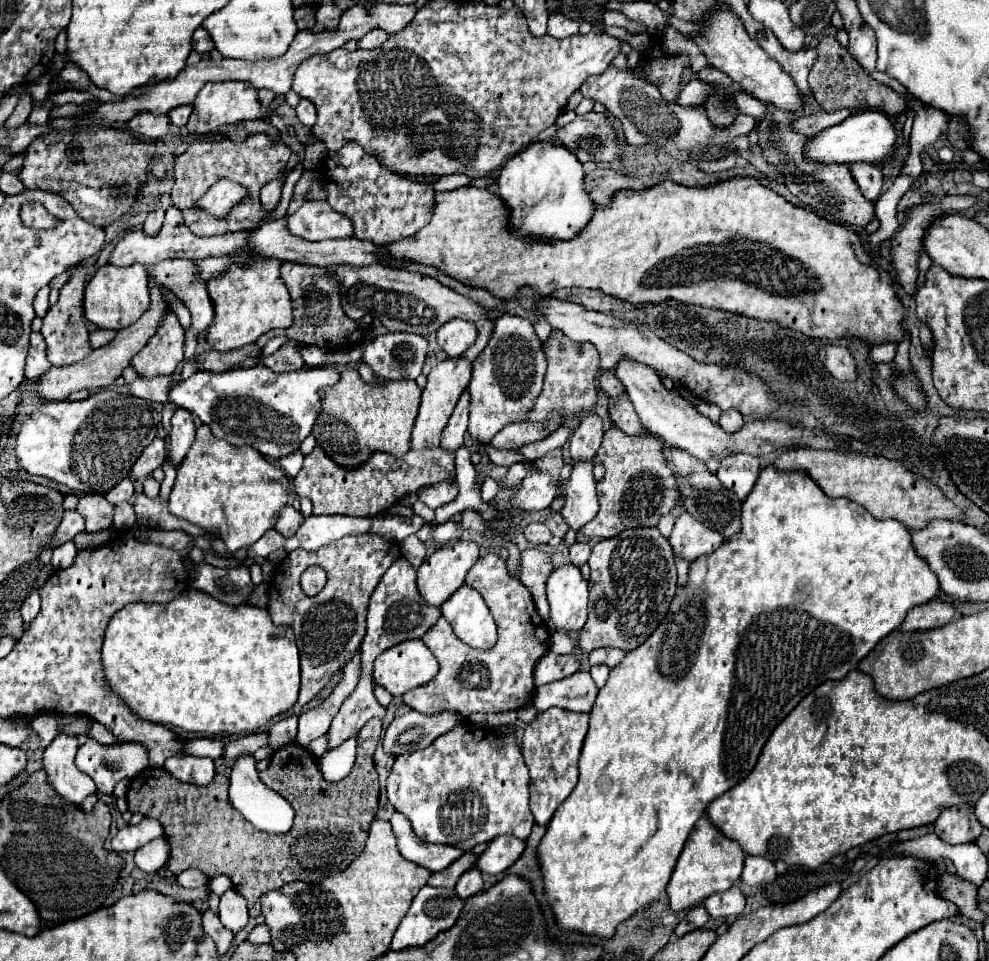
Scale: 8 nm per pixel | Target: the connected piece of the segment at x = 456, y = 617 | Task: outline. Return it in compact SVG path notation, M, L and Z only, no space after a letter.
M462 585L446 603L442 603L440 611L462 643L478 649L488 649L494 645L494 619L480 593L472 587Z

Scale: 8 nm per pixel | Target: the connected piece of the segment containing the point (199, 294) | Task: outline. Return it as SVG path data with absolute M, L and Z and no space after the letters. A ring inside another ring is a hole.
M170 259L162 261L158 265L148 267L148 275L152 275L158 283L166 285L176 293L176 297L190 309L192 313L192 331L186 331L186 347L184 347L184 361L192 360L196 355L198 333L206 333L214 321L214 303L210 301L210 295L206 291L206 281L198 277L198 265L196 261L186 261L186 259Z

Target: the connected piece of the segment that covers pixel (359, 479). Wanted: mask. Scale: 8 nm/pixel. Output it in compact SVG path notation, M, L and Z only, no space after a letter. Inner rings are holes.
M462 357L446 359L430 371L428 385L422 391L420 411L412 429L410 449L402 457L392 457L382 451L376 451L360 467L348 469L334 463L330 457L326 457L326 453L322 453L322 447L316 445L314 451L304 457L304 465L300 473L294 477L296 495L308 497L312 501L314 515L338 513L338 515L372 517L402 503L402 499L408 497L410 493L418 493L442 481L454 481L456 479L454 453L442 449L440 435L452 415L456 401L468 387L470 375L472 375L472 365Z

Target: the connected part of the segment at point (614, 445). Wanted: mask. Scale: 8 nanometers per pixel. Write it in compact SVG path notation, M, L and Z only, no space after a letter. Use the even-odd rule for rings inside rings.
M616 425L604 433L604 441L592 459L594 465L604 465L604 479L596 483L600 511L596 525L610 529L610 537L626 527L656 527L660 517L674 511L680 503L676 477L668 467L662 439L648 431L640 435L626 435Z

